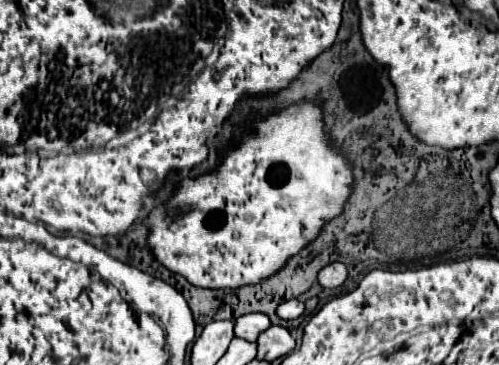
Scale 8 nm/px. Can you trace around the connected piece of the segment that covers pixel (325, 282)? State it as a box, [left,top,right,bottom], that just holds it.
[318,262,348,288]

